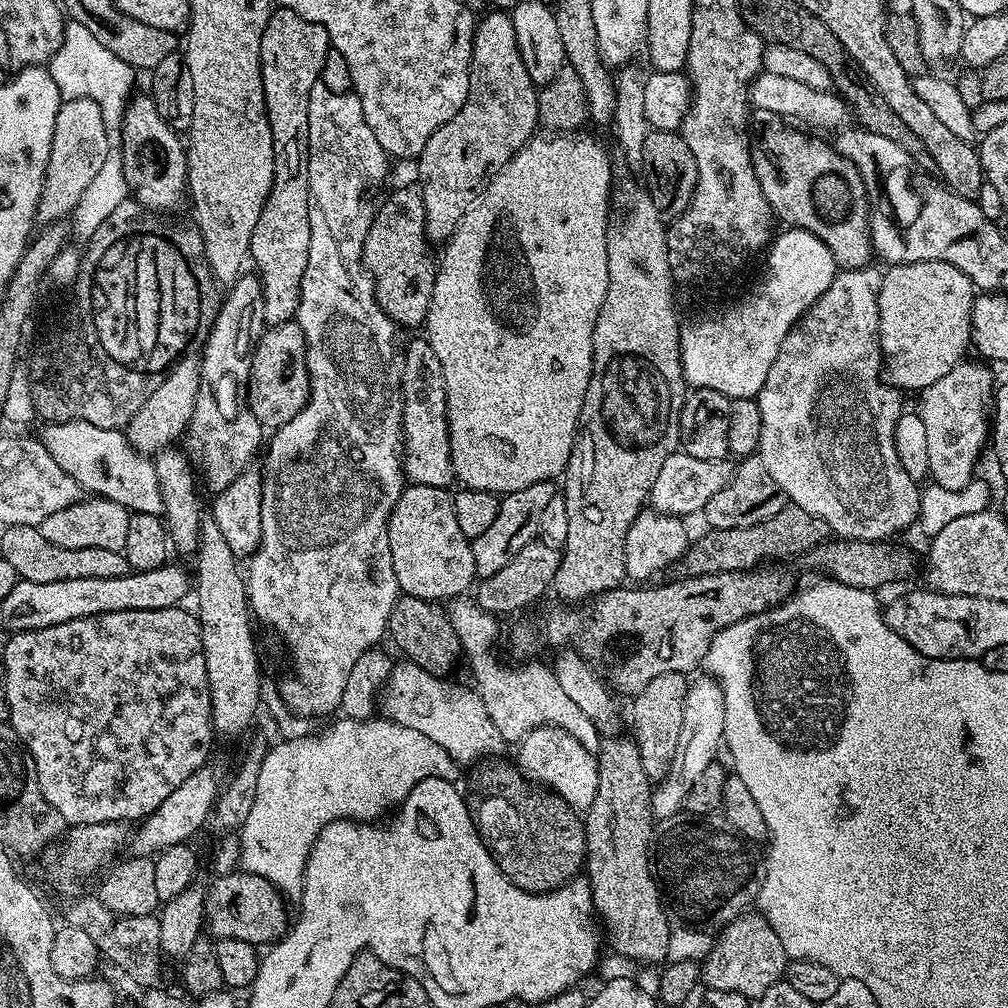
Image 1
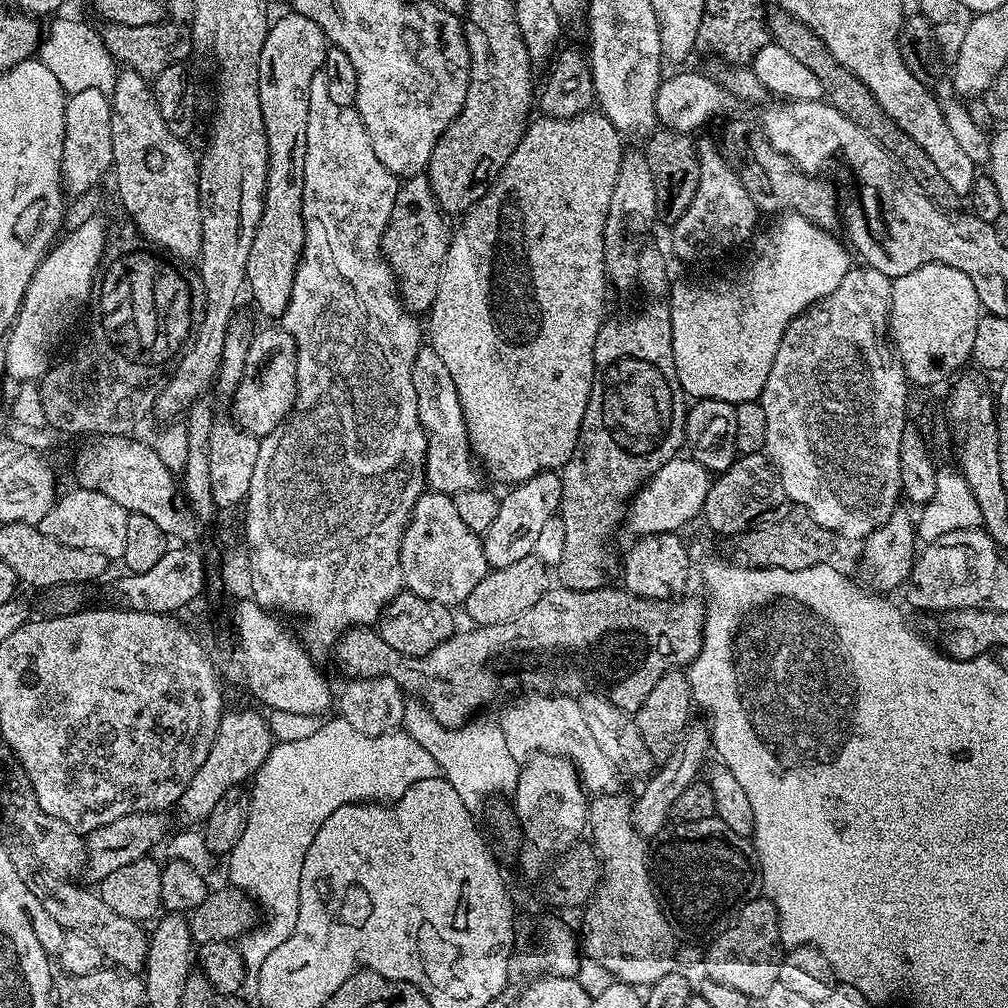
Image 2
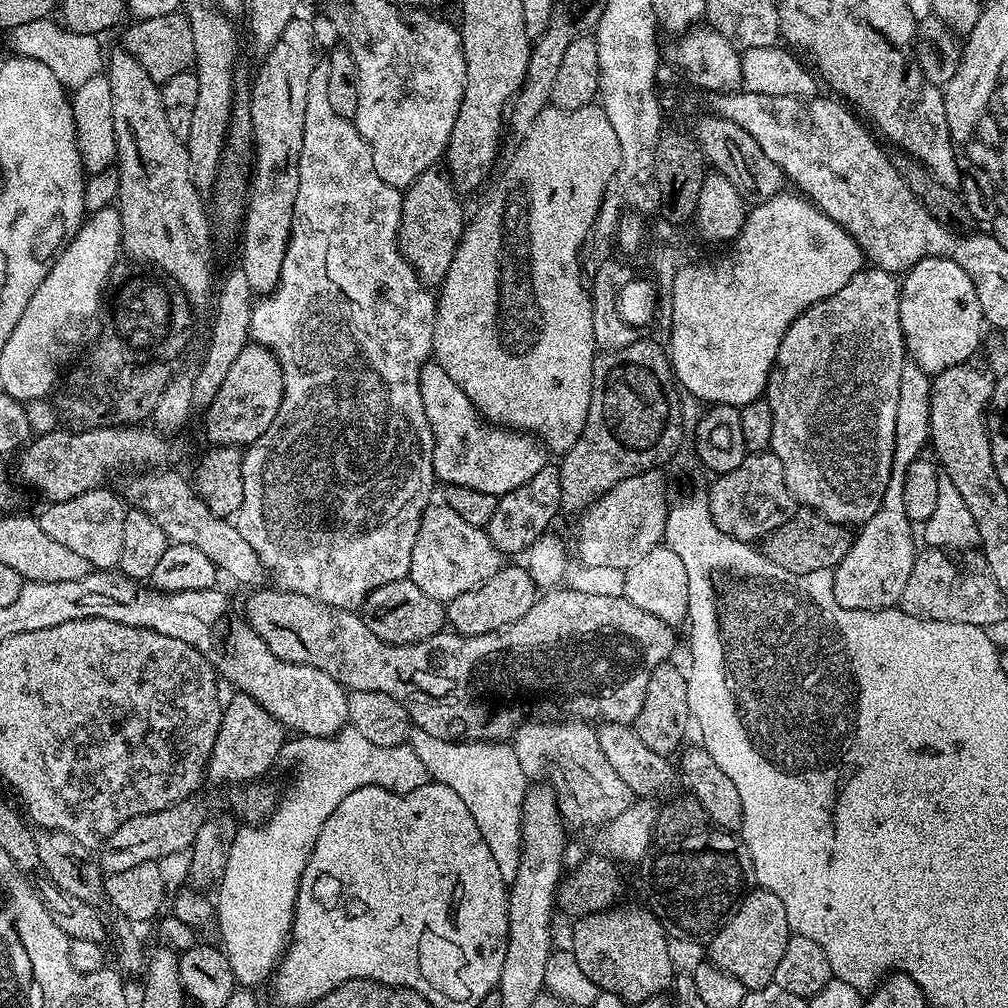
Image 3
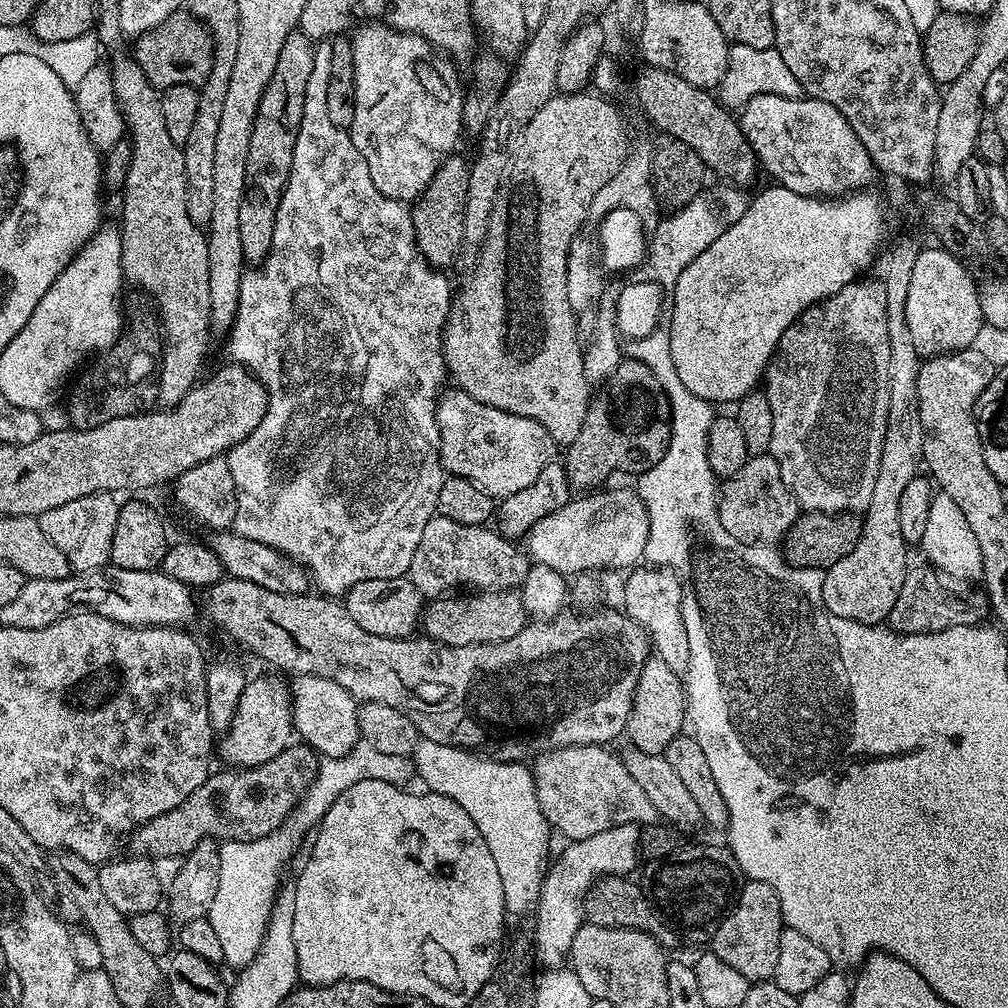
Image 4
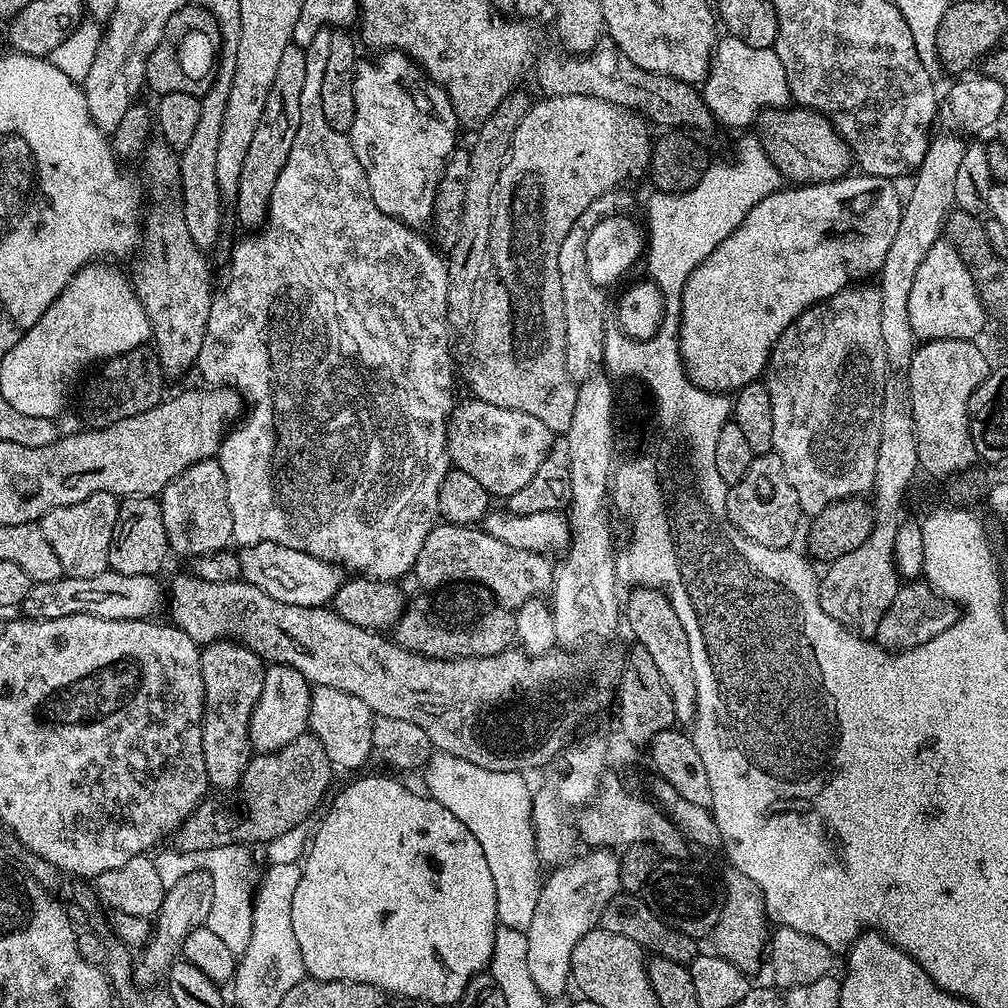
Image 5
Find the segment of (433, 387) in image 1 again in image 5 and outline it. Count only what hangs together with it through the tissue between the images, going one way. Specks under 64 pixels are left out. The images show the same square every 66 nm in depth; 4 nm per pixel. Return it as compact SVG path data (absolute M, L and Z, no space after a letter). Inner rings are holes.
M467 398L455 405L448 418L448 459L452 468L470 474L477 482L486 486L489 496L507 498L518 494L522 486L530 483L530 478L538 474L538 466L550 459L548 452L552 448L554 433L546 426L546 422L538 422L534 414L526 414L522 410L506 410L502 406L490 406L490 402L482 402L475 398Z

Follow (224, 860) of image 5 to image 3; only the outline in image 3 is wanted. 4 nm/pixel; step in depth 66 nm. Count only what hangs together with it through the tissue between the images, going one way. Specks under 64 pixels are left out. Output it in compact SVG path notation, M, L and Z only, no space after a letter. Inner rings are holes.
M351 726L341 728L334 736L297 735L292 739L289 739L287 743L285 743L282 756L285 761L288 759L290 763L296 764L296 781L289 786L288 793L286 793L285 796L283 793L283 795L279 797L276 808L266 820L261 821L258 825L241 825L235 831L227 854L225 870L216 888L216 891L218 891L218 898L216 897L214 902L216 930L218 928L222 940L220 941L221 947L227 954L227 961L230 962L231 969L234 970L237 983L244 988L256 988L258 987L256 985L260 982L264 981L265 983L269 974L275 969L283 950L287 947L288 939L291 937L293 914L296 913L297 890L301 882L301 875L305 872L306 862L313 852L314 843L317 842L318 836L321 834L322 826L325 825L327 818L330 818L330 814L334 814L334 810L338 810L338 802L342 802L342 798L347 798L349 794L354 794L354 790L362 790L362 786L378 786L379 788L385 788L391 792L402 793L414 790L418 783L417 777L415 778L418 768L416 752L407 743L399 744L398 746L374 746L374 742L362 738L362 734L358 734L355 728Z

